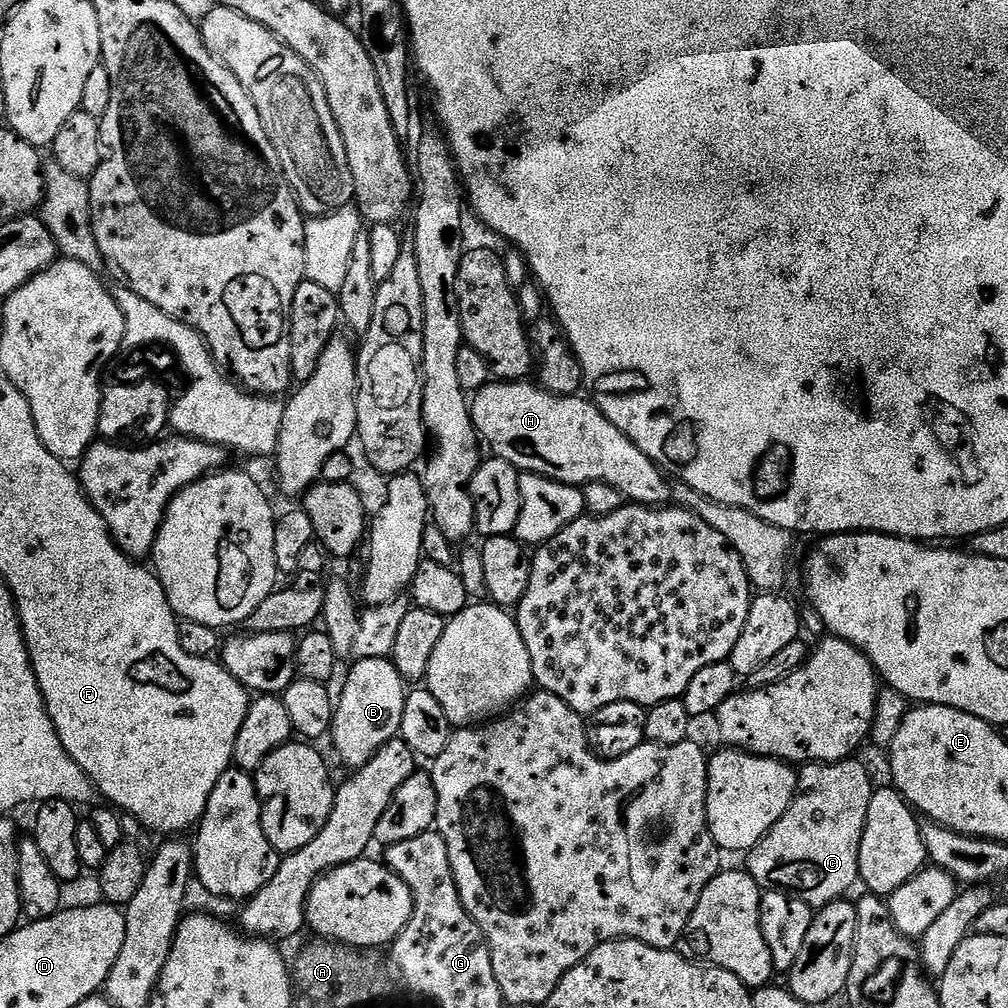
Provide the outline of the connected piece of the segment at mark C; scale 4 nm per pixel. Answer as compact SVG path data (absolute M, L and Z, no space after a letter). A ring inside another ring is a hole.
M856 758L838 760L835 764L809 762L799 769L798 791L792 805L778 818L767 836L747 853L746 871L769 892L786 892L804 900L814 910L825 908L830 902L847 897L860 878L860 847L866 826L866 810L870 810L870 798L874 783L868 772Z

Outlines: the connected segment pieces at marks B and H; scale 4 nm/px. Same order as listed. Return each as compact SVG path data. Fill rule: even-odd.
M362 659L351 666L333 711L330 738L334 740L341 760L350 768L357 768L368 762L386 742L399 735L408 690L406 681L398 674L391 659Z
M489 382L471 397L472 425L483 443L493 448L495 455L501 460L510 462L521 472L533 472L539 476L545 476L551 480L557 480L563 484L583 486L590 482L606 482L608 486L614 486L625 501L634 504L647 504L649 506L664 506L672 500L672 484L667 480L665 473L653 460L610 418L598 410L598 406L591 399L583 395L555 396L545 388L532 382Z

